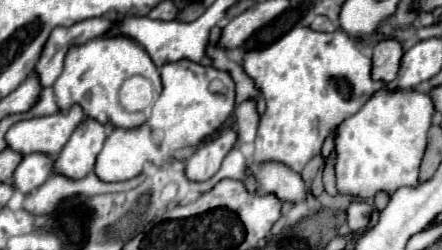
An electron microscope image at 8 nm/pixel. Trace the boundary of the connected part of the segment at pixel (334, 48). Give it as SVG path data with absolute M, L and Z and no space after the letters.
M294 26L268 48L246 52L244 70L266 100L266 114L260 118L250 172L268 160L284 162L300 172L304 164L320 152L330 132L334 132L346 116L354 116L376 92L378 86L370 78L370 68L372 60L364 54L364 48L358 48L342 30L326 34Z

